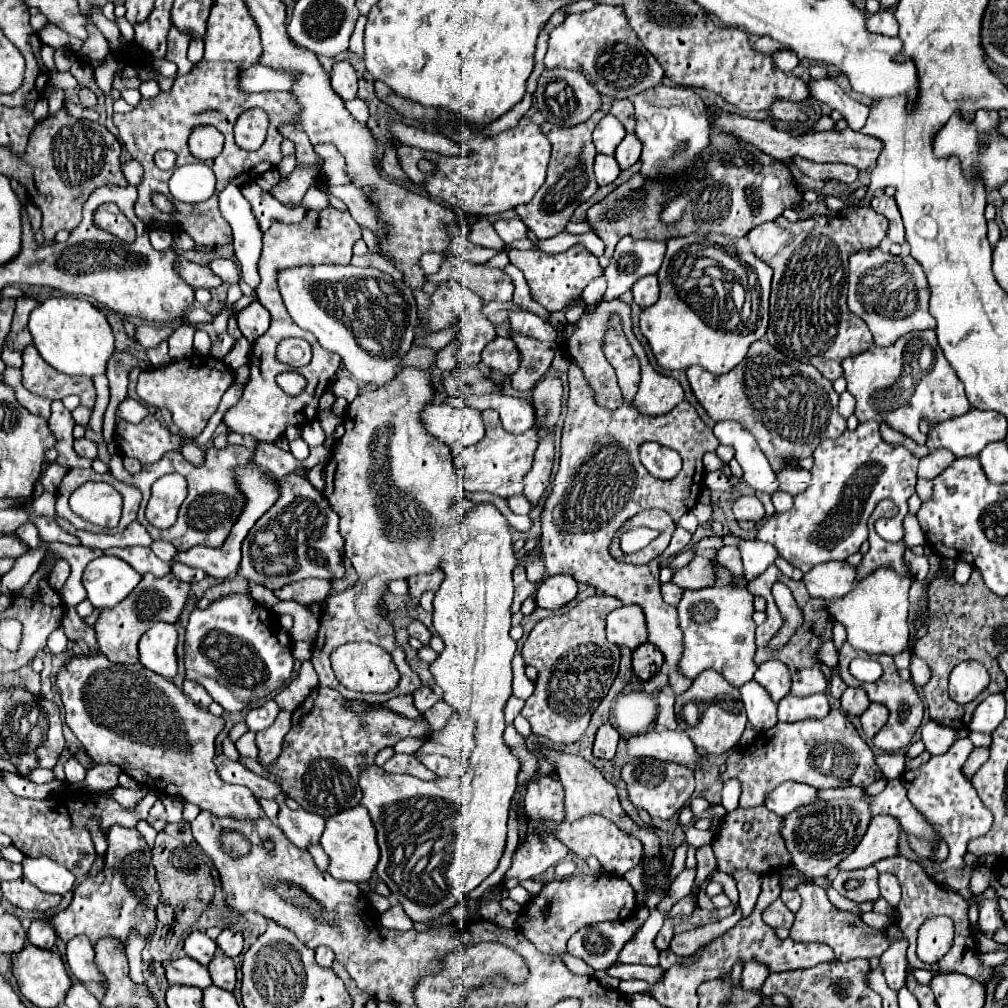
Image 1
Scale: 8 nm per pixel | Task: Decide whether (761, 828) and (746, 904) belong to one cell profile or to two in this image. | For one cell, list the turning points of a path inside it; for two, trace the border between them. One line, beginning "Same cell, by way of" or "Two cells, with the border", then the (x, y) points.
Two cells, with the border (731, 874), (737, 870), (750, 869), (750, 871), (762, 873), (763, 876)

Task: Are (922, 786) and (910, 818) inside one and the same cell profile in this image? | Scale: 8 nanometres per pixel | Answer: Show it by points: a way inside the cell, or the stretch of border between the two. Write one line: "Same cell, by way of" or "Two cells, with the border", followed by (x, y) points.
Two cells, with the border (901, 778), (909, 802), (921, 813), (921, 818), (924, 818), (925, 822), (932, 825), (934, 831), (938, 833), (938, 837), (943, 841)

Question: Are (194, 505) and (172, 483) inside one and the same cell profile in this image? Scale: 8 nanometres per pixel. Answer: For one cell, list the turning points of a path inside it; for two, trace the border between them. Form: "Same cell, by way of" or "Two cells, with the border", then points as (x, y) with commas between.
Two cells, with the border (157, 528), (146, 519), (145, 510), (151, 497), (152, 485), (160, 477), (167, 474), (180, 474), (188, 481), (188, 496), (182, 503), (177, 516)

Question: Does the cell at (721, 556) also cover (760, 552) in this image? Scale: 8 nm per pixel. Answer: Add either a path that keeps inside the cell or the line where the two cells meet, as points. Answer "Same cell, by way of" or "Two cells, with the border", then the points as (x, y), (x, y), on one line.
Two cells, with the border (722, 546), (737, 546), (737, 548), (740, 550), (741, 560), (743, 563), (743, 574), (745, 584), (747, 584)

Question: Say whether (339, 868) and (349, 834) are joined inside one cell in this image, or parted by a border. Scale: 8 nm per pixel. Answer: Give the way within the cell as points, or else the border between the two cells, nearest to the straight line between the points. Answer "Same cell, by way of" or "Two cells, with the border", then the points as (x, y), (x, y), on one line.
Same cell, by way of (342, 845)

